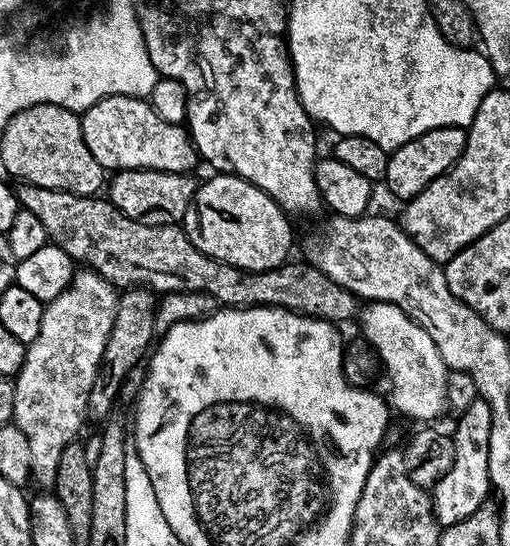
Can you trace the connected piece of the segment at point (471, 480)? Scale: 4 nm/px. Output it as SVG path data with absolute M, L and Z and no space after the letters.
M477 397L475 404L467 408L467 412L456 419L457 430L452 431L455 444L455 460L451 468L438 480L431 489L431 514L441 521L442 527L459 524L459 520L467 520L491 494L489 480L489 453L491 452L491 408Z

